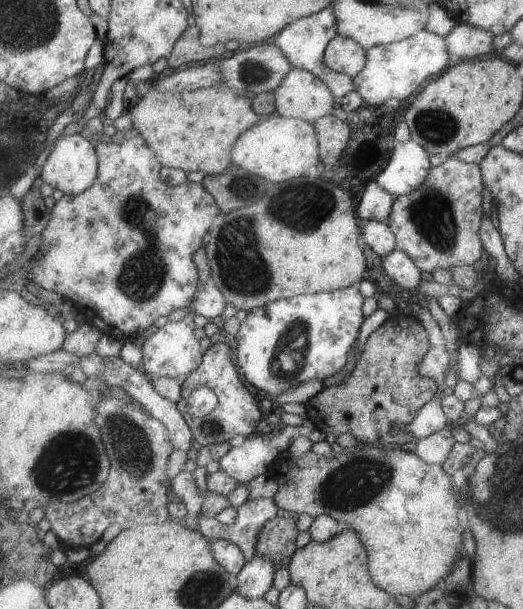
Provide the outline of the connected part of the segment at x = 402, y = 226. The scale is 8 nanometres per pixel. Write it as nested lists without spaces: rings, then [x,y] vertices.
[[[448,158],[438,167],[431,168],[424,183],[411,194],[397,198],[387,222],[395,232],[397,249],[405,251],[416,262],[420,271],[448,271],[459,265],[481,266],[487,258],[479,231],[483,224],[482,189],[484,188],[483,168],[480,163],[466,163]]]

